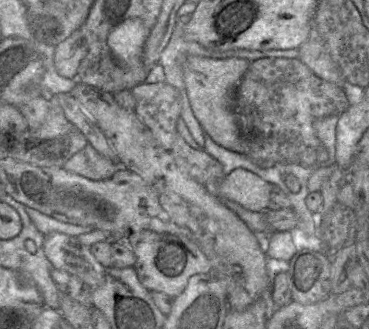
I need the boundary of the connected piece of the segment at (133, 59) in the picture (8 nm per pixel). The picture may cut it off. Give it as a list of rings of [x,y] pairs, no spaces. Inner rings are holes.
[[[130,18],[118,24],[107,39],[115,61],[122,67],[137,67],[141,63],[150,32],[151,29],[138,18]]]

